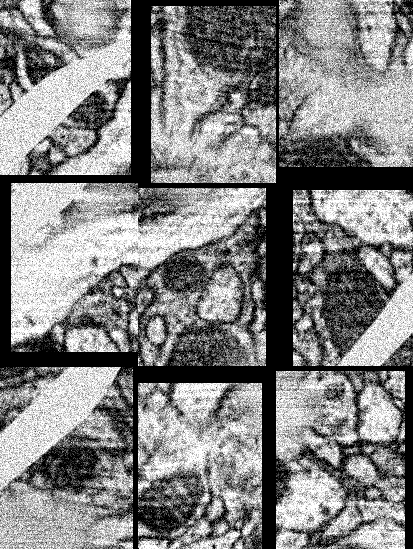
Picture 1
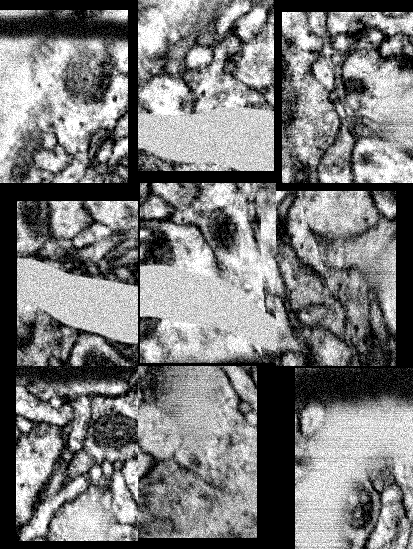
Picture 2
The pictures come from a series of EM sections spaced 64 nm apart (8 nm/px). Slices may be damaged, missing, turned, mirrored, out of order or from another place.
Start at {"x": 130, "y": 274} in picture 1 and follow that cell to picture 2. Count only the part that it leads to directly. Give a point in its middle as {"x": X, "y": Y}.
{"x": 167, "y": 97}

